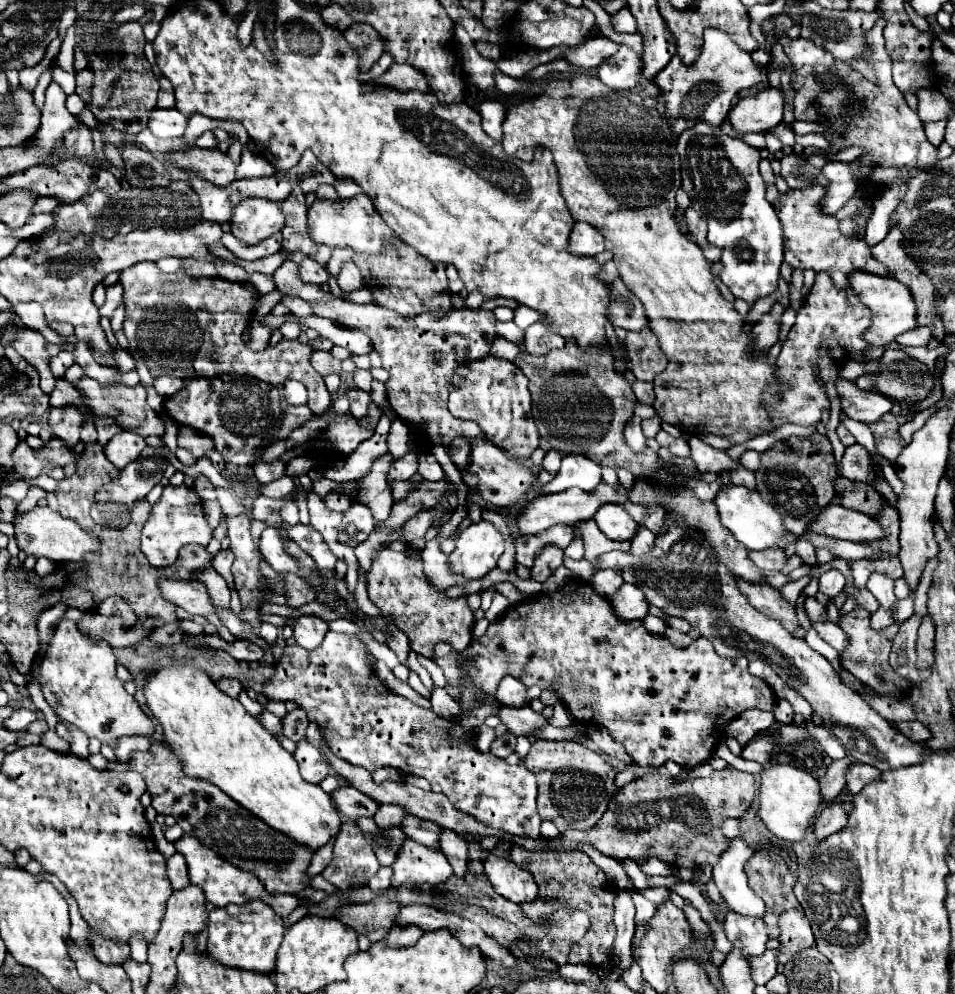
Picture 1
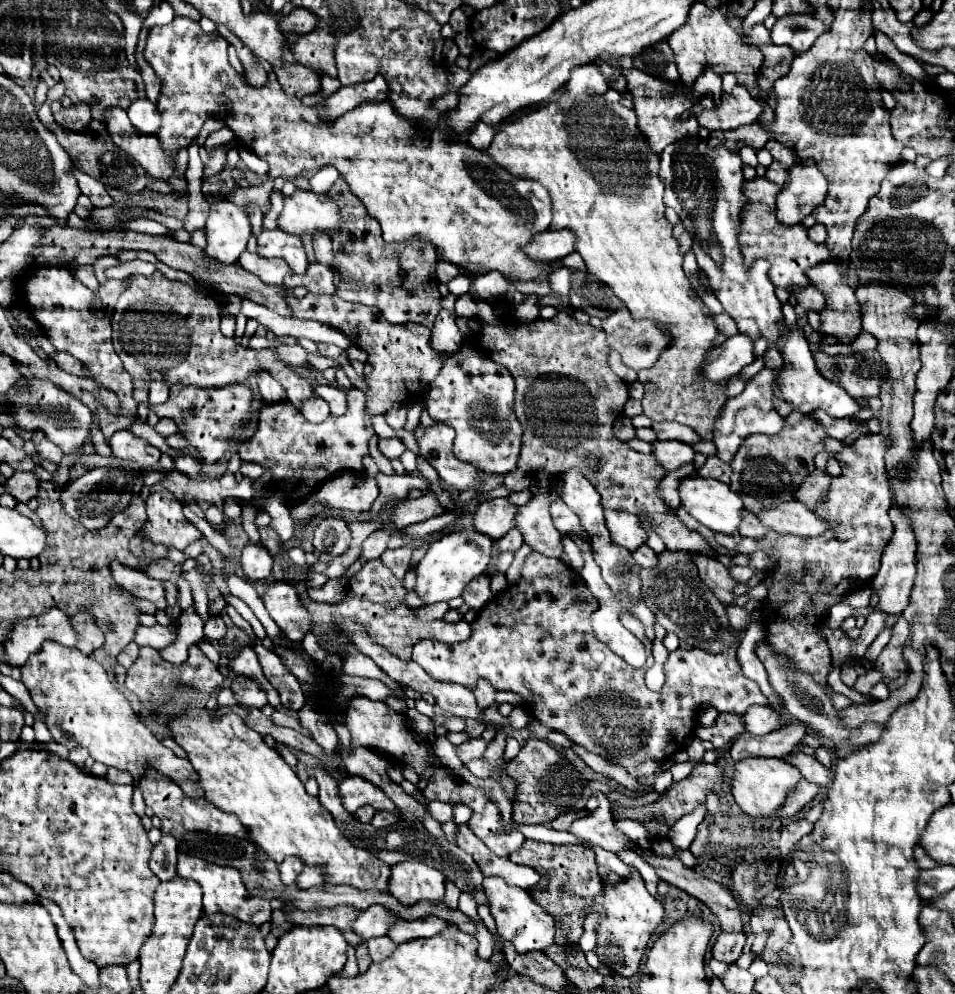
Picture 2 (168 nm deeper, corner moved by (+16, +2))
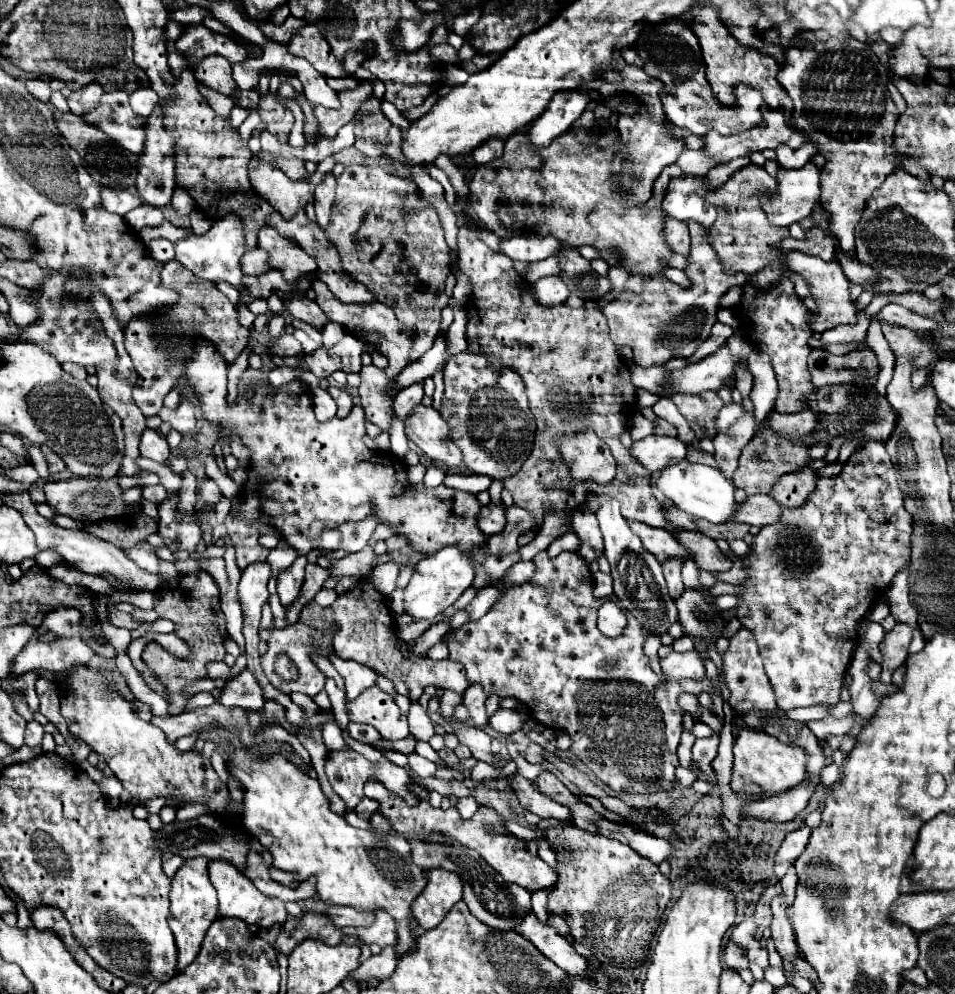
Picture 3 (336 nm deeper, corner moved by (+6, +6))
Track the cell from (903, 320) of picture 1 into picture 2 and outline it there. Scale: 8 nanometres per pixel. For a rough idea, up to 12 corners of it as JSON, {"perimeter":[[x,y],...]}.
{"perimeter":[[834,261],[810,267],[810,283],[826,297],[820,333],[852,343],[862,315]]}

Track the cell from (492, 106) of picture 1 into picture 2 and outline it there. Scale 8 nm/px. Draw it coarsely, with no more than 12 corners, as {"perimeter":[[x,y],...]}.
{"perimeter":[[476,127],[468,135],[468,145],[486,151],[496,131]]}

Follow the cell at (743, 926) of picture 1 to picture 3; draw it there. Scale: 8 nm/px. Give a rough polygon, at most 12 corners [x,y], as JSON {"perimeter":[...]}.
{"perimeter":[[732,939],[724,949],[730,969],[748,967],[748,955]]}

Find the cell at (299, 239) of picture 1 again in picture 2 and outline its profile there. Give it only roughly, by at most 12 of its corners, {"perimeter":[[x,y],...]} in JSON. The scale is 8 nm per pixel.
{"perimeter":[[272,191],[264,215],[258,255],[284,259],[292,273],[304,273],[302,241],[278,229],[282,193]]}

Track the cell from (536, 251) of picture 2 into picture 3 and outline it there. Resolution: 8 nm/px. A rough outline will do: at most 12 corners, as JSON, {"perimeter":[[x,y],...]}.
{"perimeter":[[516,235],[500,253],[534,263],[554,255],[554,235]]}

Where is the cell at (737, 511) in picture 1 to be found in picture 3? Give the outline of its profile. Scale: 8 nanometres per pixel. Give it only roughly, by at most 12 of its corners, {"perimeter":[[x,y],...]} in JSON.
{"perimeter":[[676,461],[658,487],[710,523],[732,519],[734,483],[708,465]]}

